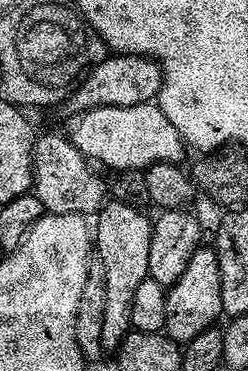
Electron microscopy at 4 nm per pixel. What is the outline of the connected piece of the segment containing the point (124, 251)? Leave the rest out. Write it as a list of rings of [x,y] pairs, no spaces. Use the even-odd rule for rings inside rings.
[[[109,200],[106,201],[105,205],[97,211],[95,215],[95,221],[97,221],[97,226],[95,222],[95,258],[96,261],[103,264],[105,271],[103,272],[103,280],[107,284],[107,301],[105,306],[105,311],[103,312],[103,336],[101,337],[101,349],[105,352],[116,351],[117,347],[121,345],[121,342],[125,337],[128,336],[131,329],[131,304],[135,297],[135,292],[139,289],[139,284],[143,284],[143,280],[149,277],[149,265],[147,260],[151,256],[151,236],[153,235],[153,224],[150,215],[145,215],[146,211],[140,206],[132,206],[126,202],[120,200]]]

